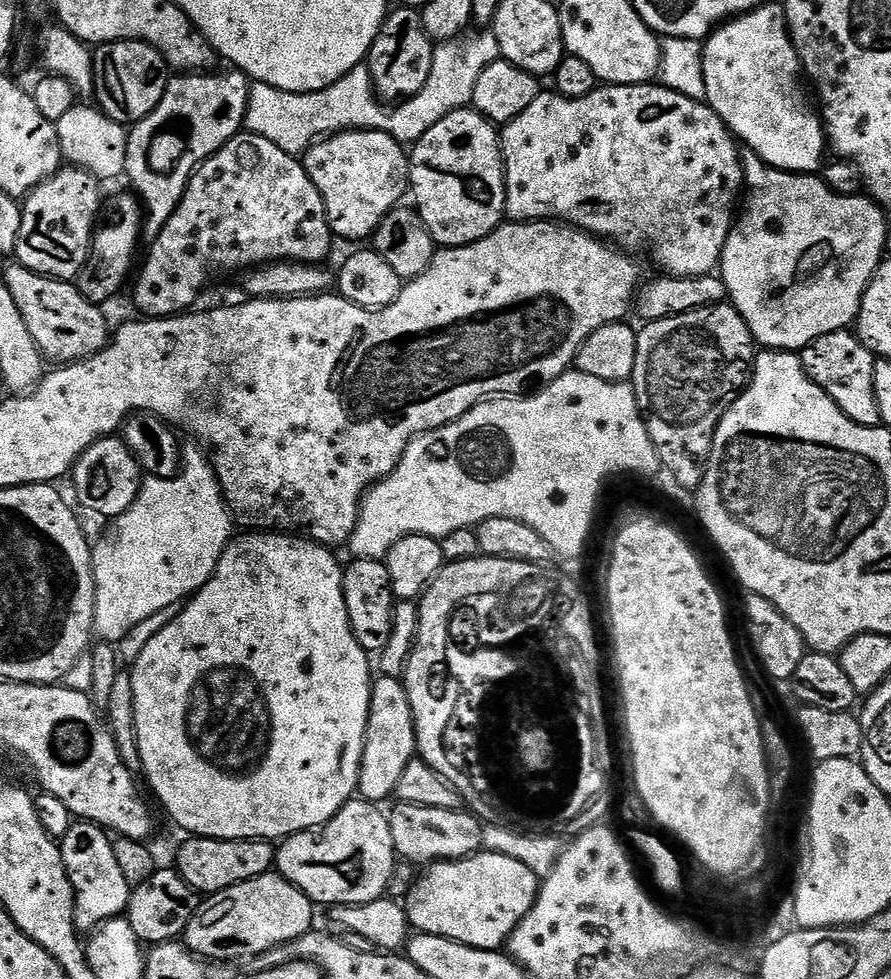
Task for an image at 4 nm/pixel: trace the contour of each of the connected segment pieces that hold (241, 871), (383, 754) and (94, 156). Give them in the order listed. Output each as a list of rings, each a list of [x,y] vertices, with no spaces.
[[[192,836],[181,846],[174,868],[197,894],[215,894],[235,884],[265,876],[267,872],[273,871],[275,862],[276,848],[266,840],[215,840],[209,836]]]
[[[377,675],[372,682],[372,701],[360,767],[359,799],[377,806],[383,805],[383,800],[391,801],[406,766],[410,766],[410,762],[417,756],[415,715],[411,712],[410,698],[404,689],[403,679]]]
[[[77,103],[76,107],[55,124],[58,134],[60,155],[71,167],[81,168],[101,182],[116,180],[125,175],[126,146],[129,129],[123,124],[114,122],[99,107],[87,108],[87,103]]]

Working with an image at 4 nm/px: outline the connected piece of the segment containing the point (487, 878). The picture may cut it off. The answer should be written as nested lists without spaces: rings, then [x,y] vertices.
[[[479,851],[464,860],[446,860],[437,862],[419,877],[406,897],[408,923],[413,929],[430,936],[445,936],[448,940],[457,940],[471,948],[500,950],[505,947],[512,931],[526,918],[534,906],[538,891],[538,878],[530,866],[522,866],[509,856],[497,852]]]

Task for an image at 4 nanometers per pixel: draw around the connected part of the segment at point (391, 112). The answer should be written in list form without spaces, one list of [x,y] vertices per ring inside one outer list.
[[[491,30],[481,32],[484,33],[473,40],[461,38],[455,42],[441,43],[435,49],[432,73],[426,86],[422,86],[414,98],[395,106],[382,103],[372,85],[372,75],[364,66],[350,70],[350,74],[334,82],[334,86],[317,92],[287,92],[274,86],[253,83],[248,90],[248,113],[244,128],[274,142],[274,146],[297,158],[303,157],[321,138],[349,130],[385,132],[401,144],[411,146],[422,138],[422,134],[426,134],[426,130],[430,130],[430,126],[442,122],[442,118],[457,108],[469,107],[478,74],[482,74],[486,65],[501,59],[496,35]]]

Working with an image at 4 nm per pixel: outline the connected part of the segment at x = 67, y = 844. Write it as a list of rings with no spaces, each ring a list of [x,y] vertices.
[[[76,822],[64,839],[59,841],[59,845],[75,892],[77,925],[81,929],[91,929],[103,924],[105,920],[115,920],[127,913],[130,886],[122,869],[118,867],[118,858],[114,858],[113,841],[109,833],[99,824]]]

